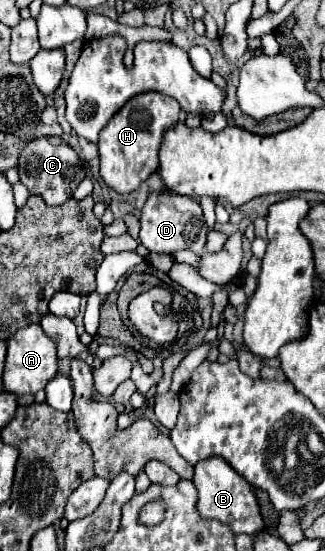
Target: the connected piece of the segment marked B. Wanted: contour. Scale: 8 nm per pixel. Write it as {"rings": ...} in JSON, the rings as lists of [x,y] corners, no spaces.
{"rings":[[[205,458],[205,462],[199,462],[195,466],[193,484],[199,492],[197,510],[201,518],[219,520],[231,526],[233,534],[259,534],[261,530],[265,530],[265,522],[259,512],[253,486],[241,474],[237,474],[223,458]]]}

